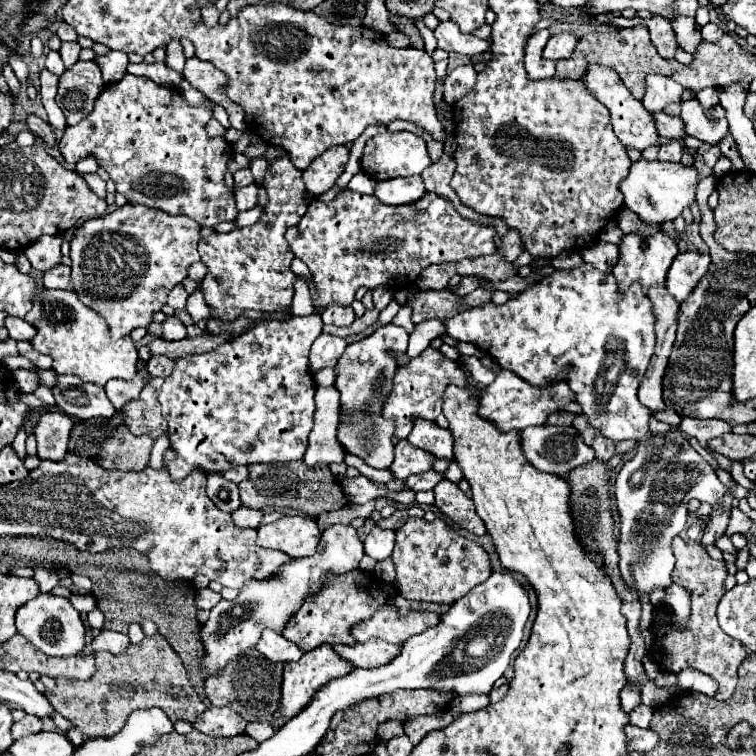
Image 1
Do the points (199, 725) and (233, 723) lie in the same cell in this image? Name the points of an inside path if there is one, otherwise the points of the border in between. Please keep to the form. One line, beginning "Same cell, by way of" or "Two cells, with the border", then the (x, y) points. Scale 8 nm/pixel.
Same cell, by way of (212, 723)

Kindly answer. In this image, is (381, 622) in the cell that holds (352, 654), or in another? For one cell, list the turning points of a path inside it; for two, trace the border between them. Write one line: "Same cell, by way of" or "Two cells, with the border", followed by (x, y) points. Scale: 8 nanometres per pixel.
Two cells, with the border (357, 642), (365, 643), (366, 641), (370, 642), (373, 639), (377, 639), (387, 641), (388, 643), (394, 645), (401, 645)

